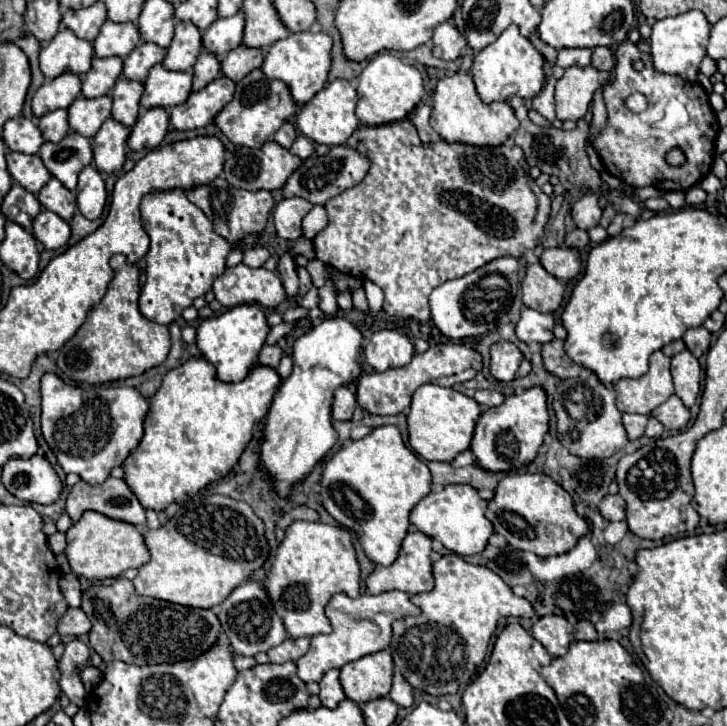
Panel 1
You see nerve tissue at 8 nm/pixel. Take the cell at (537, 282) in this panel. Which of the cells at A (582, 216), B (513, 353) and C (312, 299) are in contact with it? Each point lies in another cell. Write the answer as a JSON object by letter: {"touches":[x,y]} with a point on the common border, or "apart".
{"A":"apart","B":"apart","C":"apart"}

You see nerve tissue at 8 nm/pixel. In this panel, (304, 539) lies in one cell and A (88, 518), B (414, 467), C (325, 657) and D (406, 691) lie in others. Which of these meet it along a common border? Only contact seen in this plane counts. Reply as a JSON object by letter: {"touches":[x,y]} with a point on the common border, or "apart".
{"A":"apart","B":{"touches":[348,529]},"C":{"touches":[326,615]},"D":"apart"}

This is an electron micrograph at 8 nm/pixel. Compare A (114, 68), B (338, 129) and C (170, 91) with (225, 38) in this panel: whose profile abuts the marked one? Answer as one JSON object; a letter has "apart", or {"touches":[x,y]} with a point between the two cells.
{"A":"apart","B":"apart","C":"apart"}

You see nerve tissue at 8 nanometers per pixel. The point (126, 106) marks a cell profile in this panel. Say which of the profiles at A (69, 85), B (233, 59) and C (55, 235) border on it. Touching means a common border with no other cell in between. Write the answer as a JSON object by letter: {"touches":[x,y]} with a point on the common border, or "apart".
{"A":"apart","B":"apart","C":"apart"}

